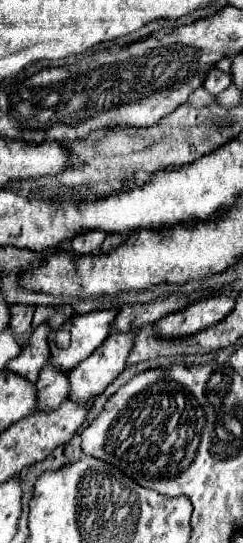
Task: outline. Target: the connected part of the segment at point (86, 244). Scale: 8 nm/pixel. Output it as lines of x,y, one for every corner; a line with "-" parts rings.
101,230
81,232
81,234
73,236
69,244
71,244
73,252
77,252
77,254
93,254
93,252
97,252
97,250
101,248
101,244
103,244
105,236
107,236
107,234
105,234
105,232
101,232

